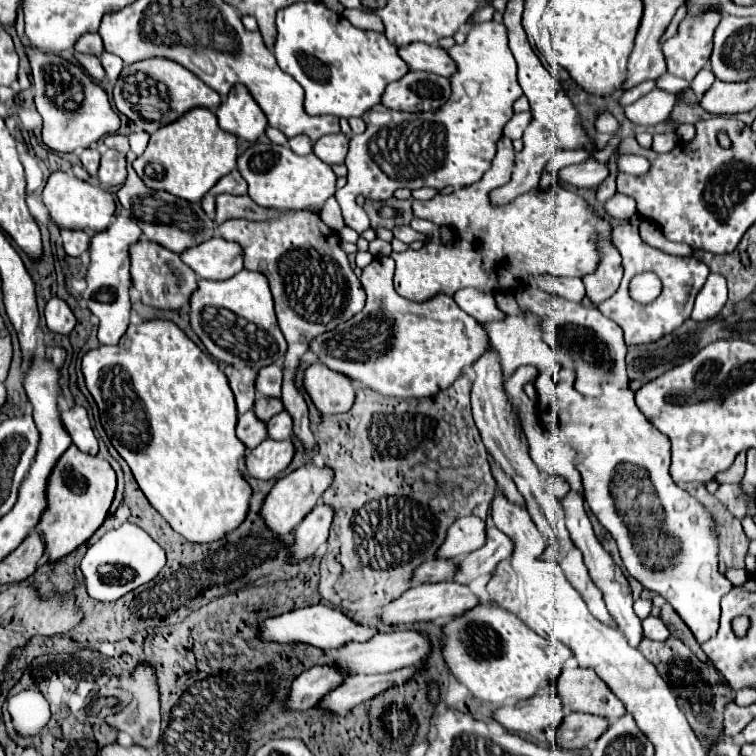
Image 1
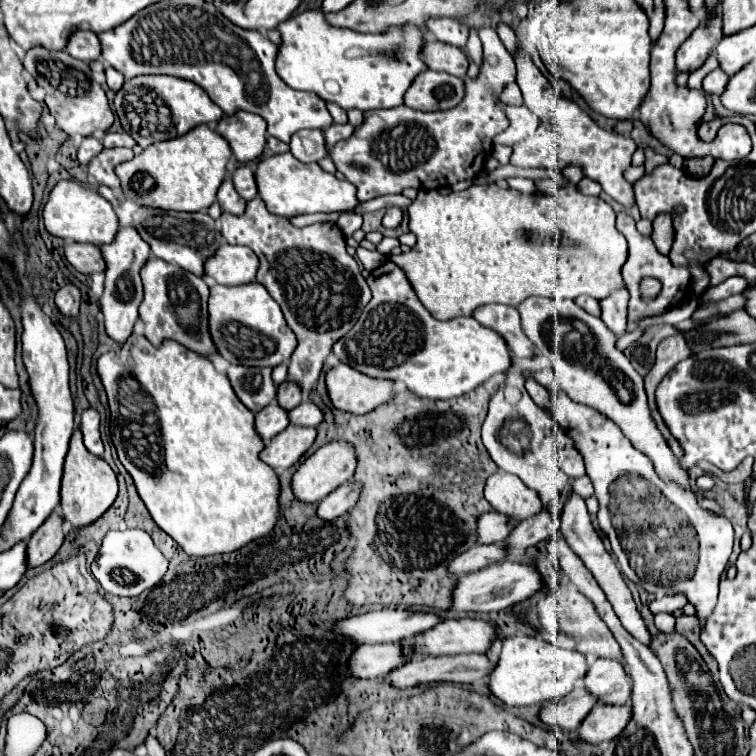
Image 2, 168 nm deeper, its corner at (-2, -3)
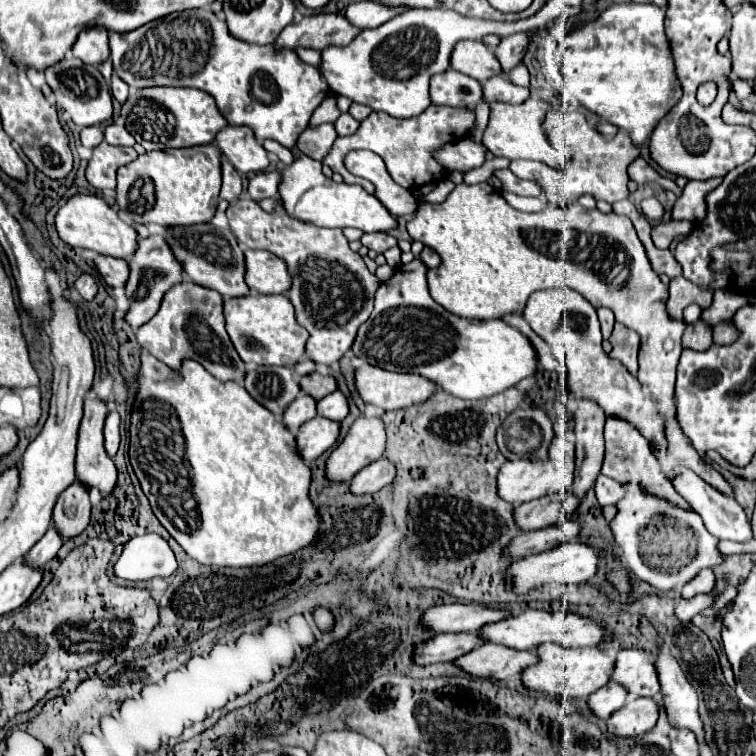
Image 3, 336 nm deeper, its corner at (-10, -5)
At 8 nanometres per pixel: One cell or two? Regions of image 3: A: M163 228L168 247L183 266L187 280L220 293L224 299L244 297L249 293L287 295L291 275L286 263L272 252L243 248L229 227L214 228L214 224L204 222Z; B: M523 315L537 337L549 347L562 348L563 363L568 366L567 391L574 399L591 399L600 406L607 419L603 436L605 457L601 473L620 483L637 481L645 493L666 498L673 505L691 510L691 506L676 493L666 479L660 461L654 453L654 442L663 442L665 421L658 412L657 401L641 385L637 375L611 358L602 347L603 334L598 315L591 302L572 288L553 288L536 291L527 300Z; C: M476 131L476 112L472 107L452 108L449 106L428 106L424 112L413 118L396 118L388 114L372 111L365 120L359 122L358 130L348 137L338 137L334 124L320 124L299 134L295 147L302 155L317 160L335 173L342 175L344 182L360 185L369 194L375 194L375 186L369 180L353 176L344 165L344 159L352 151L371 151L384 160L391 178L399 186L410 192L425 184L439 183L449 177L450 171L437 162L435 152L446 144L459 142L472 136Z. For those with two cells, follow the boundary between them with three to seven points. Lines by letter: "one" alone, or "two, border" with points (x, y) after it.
A: two, border (244, 248), (242, 251), (244, 282), (251, 292)
B: two, border (607, 419), (624, 418), (632, 423), (647, 441), (647, 444), (653, 449)
C: two, border (337, 136), (329, 152), (323, 158), (323, 162)

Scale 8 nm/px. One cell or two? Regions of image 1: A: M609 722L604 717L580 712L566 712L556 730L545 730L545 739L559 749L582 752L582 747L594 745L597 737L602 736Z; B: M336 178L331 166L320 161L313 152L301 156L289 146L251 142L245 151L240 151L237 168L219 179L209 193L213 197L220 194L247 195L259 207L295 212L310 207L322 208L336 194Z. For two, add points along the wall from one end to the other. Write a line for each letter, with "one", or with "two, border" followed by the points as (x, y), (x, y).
A: one
B: two, border (237, 168), (245, 181), (247, 194)

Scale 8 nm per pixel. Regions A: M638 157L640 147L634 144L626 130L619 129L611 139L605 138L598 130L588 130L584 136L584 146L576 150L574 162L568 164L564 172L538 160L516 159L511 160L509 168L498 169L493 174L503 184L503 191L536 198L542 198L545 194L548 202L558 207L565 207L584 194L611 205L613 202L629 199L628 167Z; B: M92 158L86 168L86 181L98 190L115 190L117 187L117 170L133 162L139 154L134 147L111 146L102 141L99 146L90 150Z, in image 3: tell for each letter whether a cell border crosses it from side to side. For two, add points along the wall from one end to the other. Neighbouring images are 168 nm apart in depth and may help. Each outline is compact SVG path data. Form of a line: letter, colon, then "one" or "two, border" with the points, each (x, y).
A: two, border (508, 168), (519, 177), (535, 181), (544, 193)
B: one

